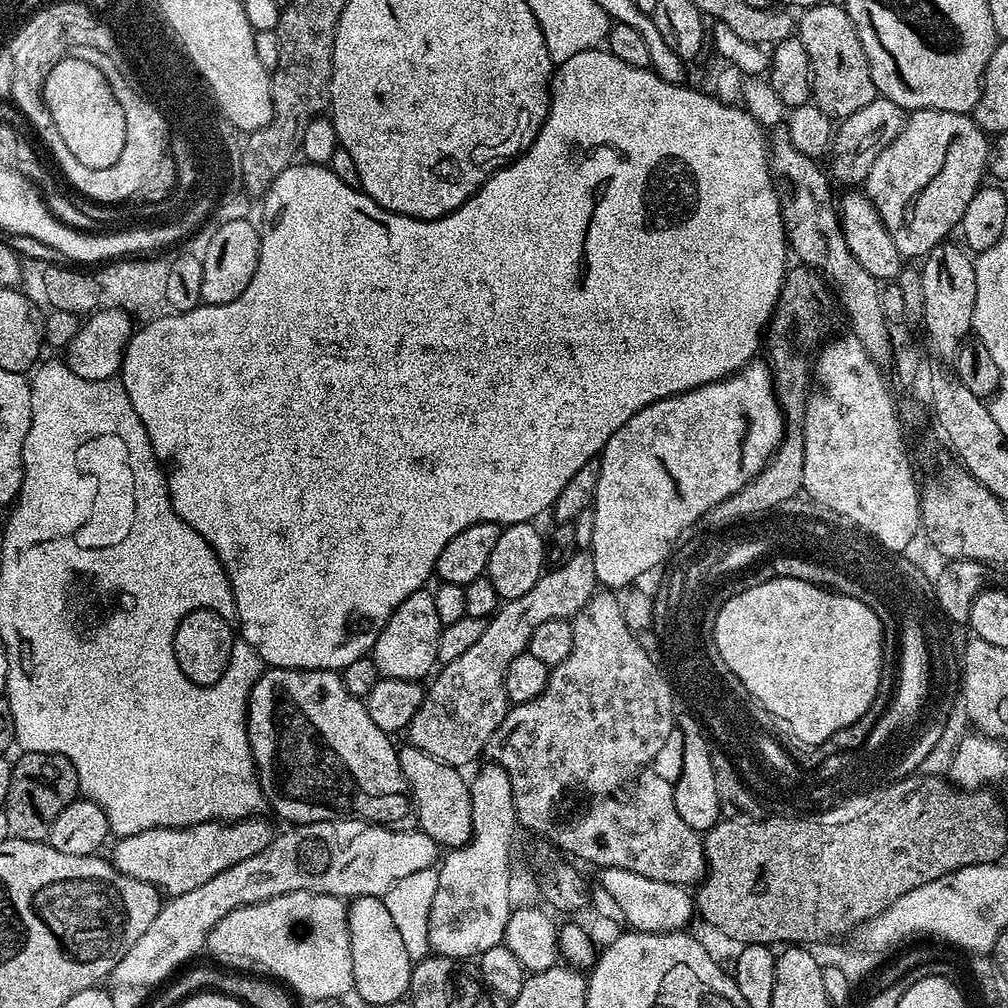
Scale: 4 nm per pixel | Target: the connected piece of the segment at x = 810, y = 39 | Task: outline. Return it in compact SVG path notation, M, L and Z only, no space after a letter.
M817 2L812 8L803 9L798 20L798 35L806 54L810 54L812 71L812 100L816 107L833 118L843 118L862 110L878 93L870 78L870 66L862 50L862 42L848 12L839 3Z

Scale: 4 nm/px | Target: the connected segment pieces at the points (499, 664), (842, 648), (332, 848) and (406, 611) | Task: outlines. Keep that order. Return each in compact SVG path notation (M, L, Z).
M578 550L570 562L557 568L549 567L538 582L534 582L534 587L522 594L522 598L503 601L488 620L486 630L482 630L482 638L431 677L432 685L427 685L422 706L418 706L418 712L408 723L407 743L446 762L451 768L463 769L464 764L482 756L510 707L504 685L510 662L518 658L518 654L527 652L530 634L534 634L542 622L575 616L597 591L592 553Z
M777 576L770 582L762 582L758 586L749 588L741 587L739 591L734 593L729 600L725 599L721 603L720 612L716 616L715 634L718 654L722 656L726 666L730 666L730 670L734 670L734 674L738 674L742 686L746 686L746 690L750 690L752 697L764 707L769 717L776 719L777 716L778 719L785 720L789 730L804 744L812 742L822 744L822 746L827 745L833 734L842 730L842 726L850 726L850 722L858 722L858 718L862 718L862 714L866 714L866 706L870 706L870 702L874 701L883 656L883 626L880 624L879 617L869 606L852 597L842 596L821 585L802 582L789 576Z
M337 818L285 829L272 839L266 850L254 854L254 858L245 858L210 878L210 882L202 882L202 886L194 886L194 890L186 890L186 894L171 897L161 907L158 918L150 922L146 934L142 934L142 938L126 950L118 966L114 966L111 983L125 984L128 988L163 985L177 971L175 968L179 964L187 965L191 956L205 951L210 930L214 930L214 926L218 926L230 910L254 906L295 892L330 894L341 898L382 898L392 889L394 882L402 882L402 878L409 874L418 874L418 870L433 867L442 856L440 845L424 832L383 828L365 820Z
M421 590L410 594L410 598L406 598L406 602L402 602L394 614L390 614L372 647L370 658L381 677L403 680L420 680L424 675L427 677L438 664L436 655L441 627L431 591Z

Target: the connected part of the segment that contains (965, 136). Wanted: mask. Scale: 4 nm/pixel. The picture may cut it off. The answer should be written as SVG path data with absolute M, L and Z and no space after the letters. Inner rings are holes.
M917 108L905 119L904 129L894 138L894 142L890 142L890 146L886 146L886 150L882 150L882 154L878 154L878 158L874 158L874 166L870 166L870 174L864 179L862 191L867 196L870 203L874 206L874 210L878 210L878 218L886 226L886 230L890 234L890 238L894 242L894 246L900 251L901 257L917 256L923 258L927 256L930 250L934 250L934 246L945 243L949 239L948 236L952 231L961 227L960 219L962 214L966 214L966 206L970 206L970 198L974 198L974 194L985 183L984 176L988 172L988 162L990 159L990 136L989 133L982 131L976 125L975 119L971 115L963 112L947 112L946 110L934 110L933 108Z

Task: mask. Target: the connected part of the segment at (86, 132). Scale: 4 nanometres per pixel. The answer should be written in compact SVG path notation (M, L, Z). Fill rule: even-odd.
M60 58L47 70L42 80L42 101L48 107L48 120L58 126L58 134L62 134L62 142L78 162L90 166L94 170L103 170L106 166L114 166L122 154L122 142L126 142L126 118L122 114L122 106L112 93L107 79L98 67L90 62L75 58Z

